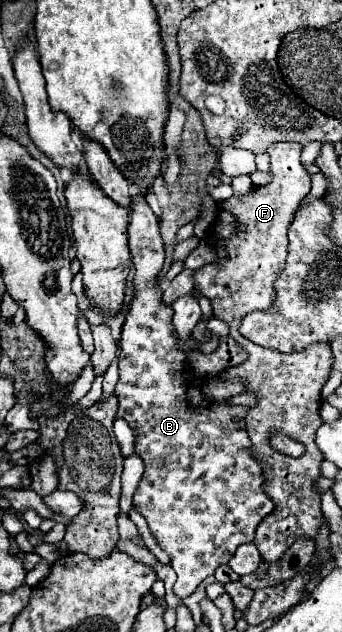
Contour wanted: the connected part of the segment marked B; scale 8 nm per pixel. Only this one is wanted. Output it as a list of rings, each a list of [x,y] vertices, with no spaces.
[[[139,192],[131,198],[129,212],[131,220],[127,226],[127,234],[131,260],[135,266],[135,298],[129,306],[119,340],[119,382],[115,386],[115,394],[119,398],[117,416],[125,418],[129,426],[137,430],[135,450],[145,462],[145,474],[133,496],[133,504],[145,516],[157,544],[171,556],[171,566],[177,574],[173,594],[183,602],[197,590],[197,586],[207,576],[215,572],[217,566],[227,564],[233,558],[237,546],[253,542],[259,522],[275,508],[275,504],[263,492],[261,466],[249,454],[251,442],[247,440],[247,432],[243,428],[243,414],[247,412],[247,408],[209,402],[203,398],[201,388],[197,388],[201,384],[195,382],[195,376],[187,362],[187,350],[197,344],[187,340],[183,352],[175,352],[171,306],[165,306],[161,302],[161,292],[155,282],[165,258],[163,240],[159,236],[159,220],[145,202],[145,196]]]

